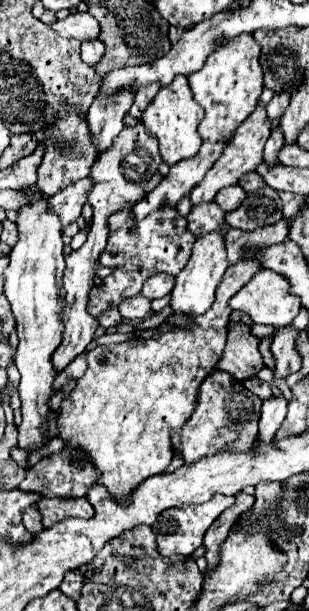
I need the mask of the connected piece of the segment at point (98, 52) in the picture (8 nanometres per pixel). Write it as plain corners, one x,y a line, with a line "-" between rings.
100,40
94,42
82,42
82,60
90,66
94,66
104,56
104,44

